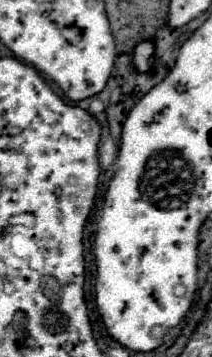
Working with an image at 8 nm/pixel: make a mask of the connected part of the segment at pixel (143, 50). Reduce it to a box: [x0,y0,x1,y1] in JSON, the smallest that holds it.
[133,40,155,72]

